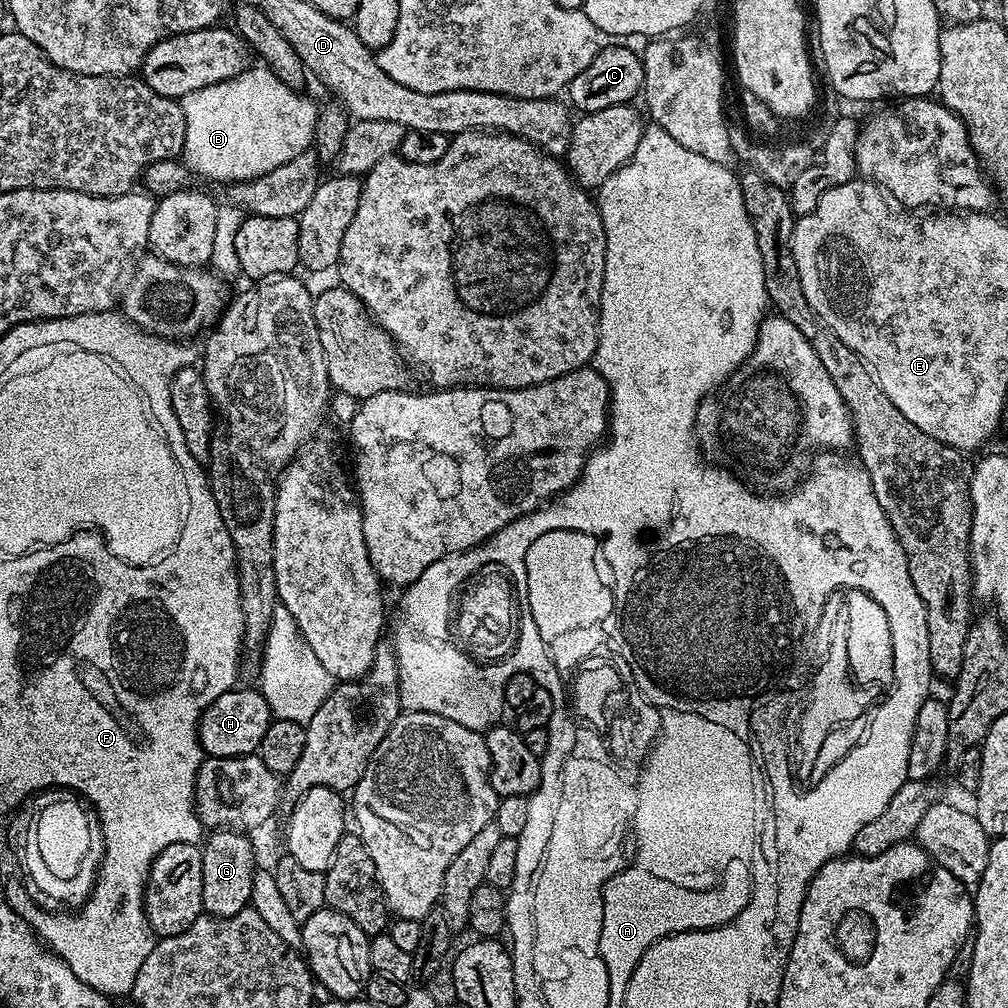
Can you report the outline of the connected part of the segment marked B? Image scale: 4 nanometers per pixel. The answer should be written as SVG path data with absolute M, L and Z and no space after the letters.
M266 66L259 67L247 67L234 78L180 97L180 109L186 118L182 160L197 177L221 180L222 185L229 186L237 181L256 179L313 147L318 104L307 100L303 91L290 87Z

